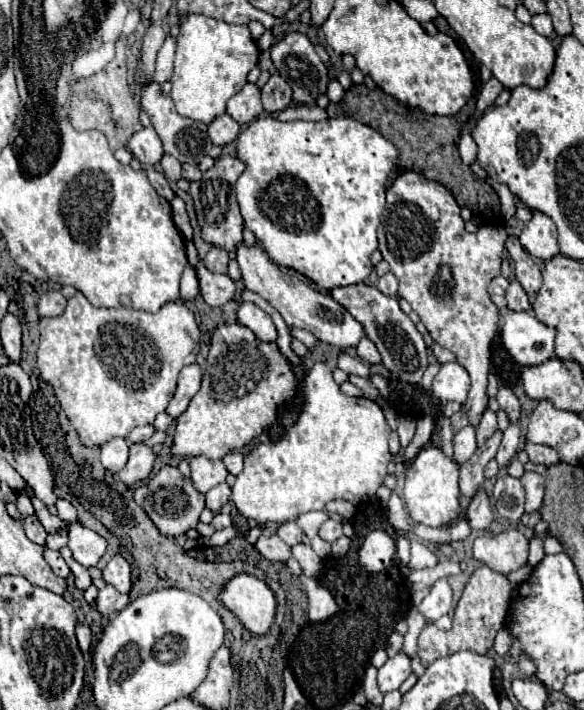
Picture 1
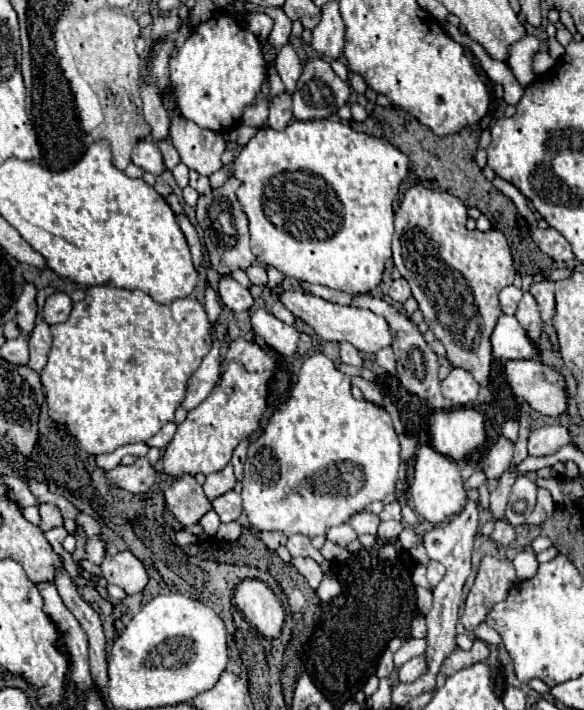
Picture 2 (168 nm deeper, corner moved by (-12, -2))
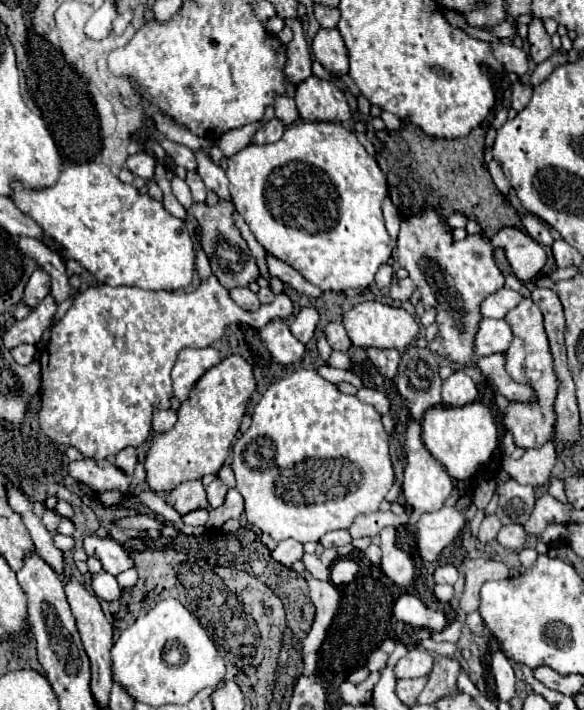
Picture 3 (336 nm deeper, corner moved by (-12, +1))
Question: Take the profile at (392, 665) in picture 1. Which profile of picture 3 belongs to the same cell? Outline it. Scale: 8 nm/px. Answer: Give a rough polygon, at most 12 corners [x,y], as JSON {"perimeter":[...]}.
{"perimeter":[[408,650],[394,666],[396,680],[424,678],[434,656]]}

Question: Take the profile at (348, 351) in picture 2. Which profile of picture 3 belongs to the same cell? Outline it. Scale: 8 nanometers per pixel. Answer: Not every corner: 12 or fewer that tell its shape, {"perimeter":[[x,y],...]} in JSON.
{"perimeter":[[328,322],[324,334],[332,350],[346,352],[350,338],[342,322]]}

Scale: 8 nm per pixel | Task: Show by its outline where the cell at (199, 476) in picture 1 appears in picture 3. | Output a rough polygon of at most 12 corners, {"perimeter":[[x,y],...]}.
{"perimeter":[[220,478],[206,488],[212,508],[224,504],[226,484]]}

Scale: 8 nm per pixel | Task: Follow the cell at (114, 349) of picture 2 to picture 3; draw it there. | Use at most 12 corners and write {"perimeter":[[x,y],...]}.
{"perimeter":[[90,286],[40,354],[40,428],[84,458],[146,442],[182,348],[242,310],[194,292]]}

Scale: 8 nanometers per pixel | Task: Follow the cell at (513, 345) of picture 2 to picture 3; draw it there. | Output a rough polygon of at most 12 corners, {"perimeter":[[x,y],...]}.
{"perimeter":[[482,318],[474,356],[506,352],[512,340],[504,320]]}

